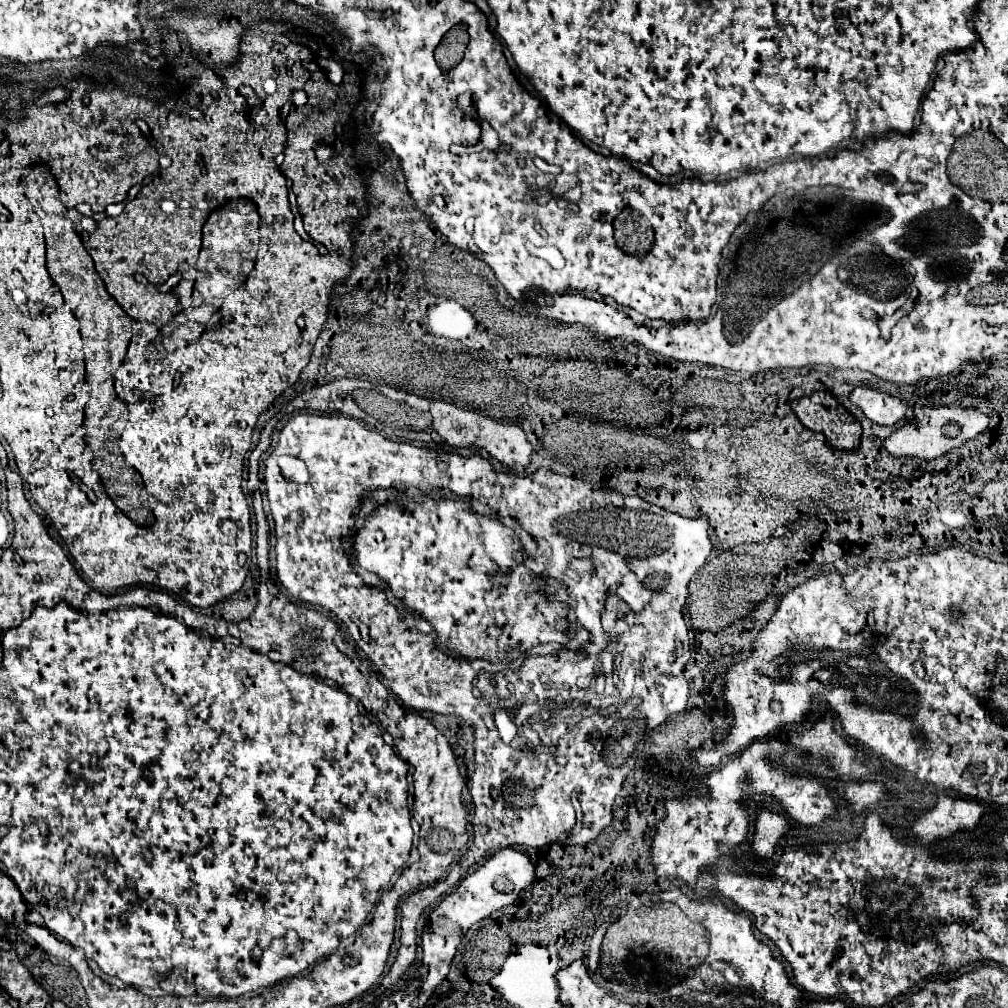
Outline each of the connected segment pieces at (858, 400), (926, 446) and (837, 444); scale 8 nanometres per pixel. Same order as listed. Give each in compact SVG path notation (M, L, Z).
M856 387L850 393L850 401L862 409L862 413L878 425L896 425L902 419L910 419L914 413L900 399L888 393L874 391L870 387Z
M938 407L920 411L906 427L894 431L886 441L884 449L892 457L916 457L916 459L938 459L952 449L962 447L968 439L974 439L982 431L988 429L988 417L978 409L962 409L962 407Z
M828 391L792 401L792 411L804 427L822 433L832 449L856 451L860 447L860 423Z

